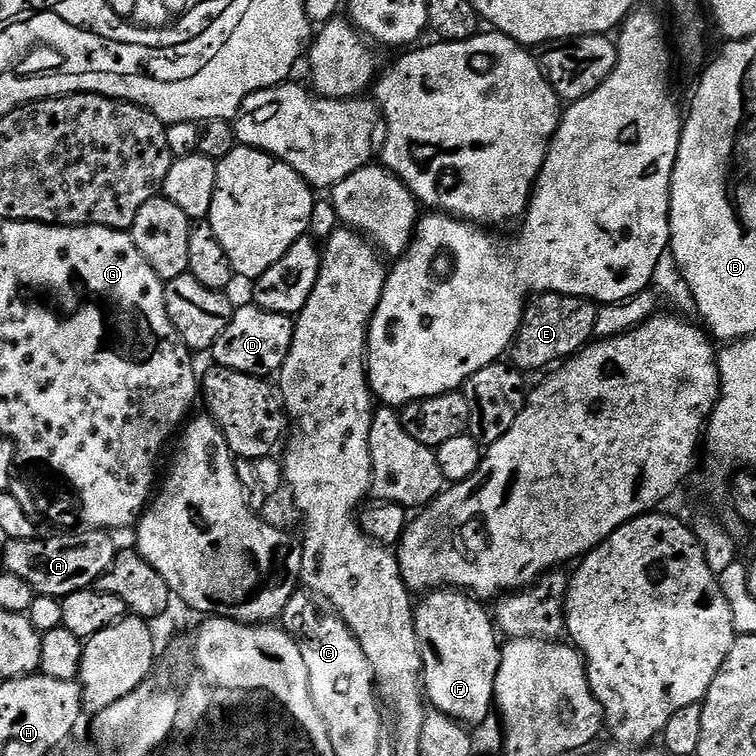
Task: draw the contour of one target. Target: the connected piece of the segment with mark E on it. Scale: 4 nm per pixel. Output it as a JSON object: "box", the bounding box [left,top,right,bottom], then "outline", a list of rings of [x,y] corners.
{"box":[511,292,597,374],"outline":[[[557,292],[537,295],[525,307],[520,329],[512,340],[511,367],[529,374],[528,372],[536,372],[539,368],[551,369],[568,357],[575,356],[581,348],[588,347],[596,336],[596,310],[597,305],[593,301],[584,300],[580,296],[567,296]]]}

